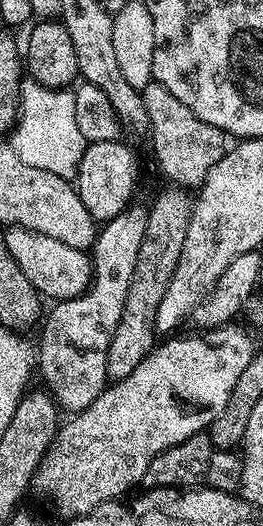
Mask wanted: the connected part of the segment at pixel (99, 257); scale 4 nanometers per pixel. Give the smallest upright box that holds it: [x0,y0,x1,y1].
[36,203,147,414]

